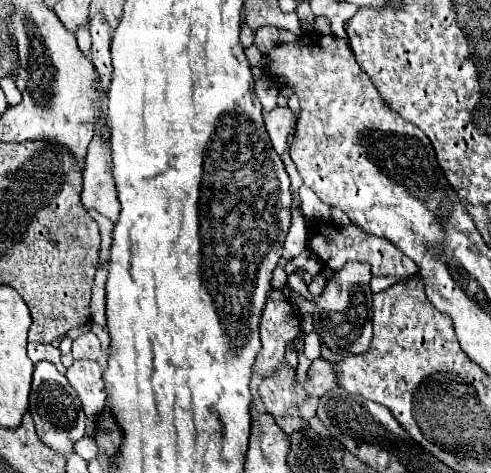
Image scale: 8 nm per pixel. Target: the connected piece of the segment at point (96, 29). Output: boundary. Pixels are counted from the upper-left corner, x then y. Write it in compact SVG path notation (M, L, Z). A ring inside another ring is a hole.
M94 16L90 22L90 34L92 34L92 54L90 60L98 70L100 84L104 86L104 96L110 86L112 78L112 64L110 64L110 32L106 22L100 16Z

